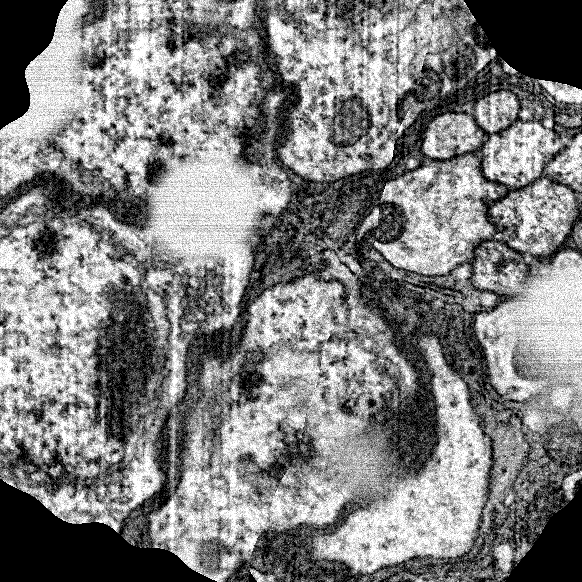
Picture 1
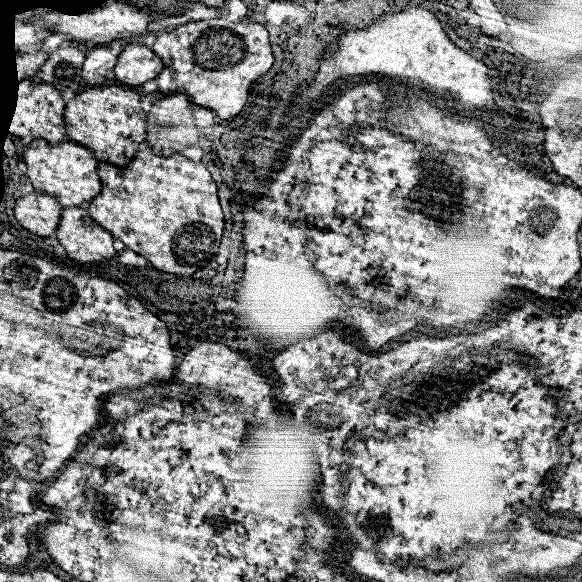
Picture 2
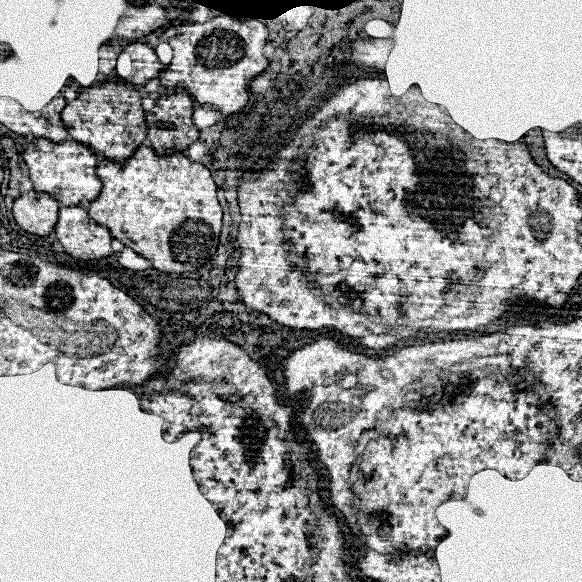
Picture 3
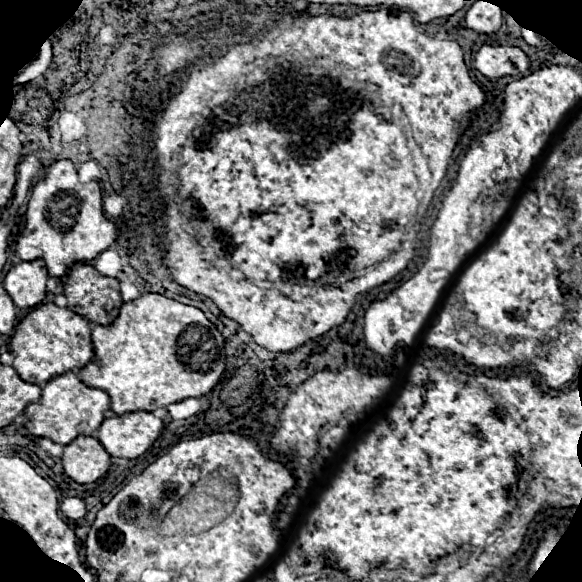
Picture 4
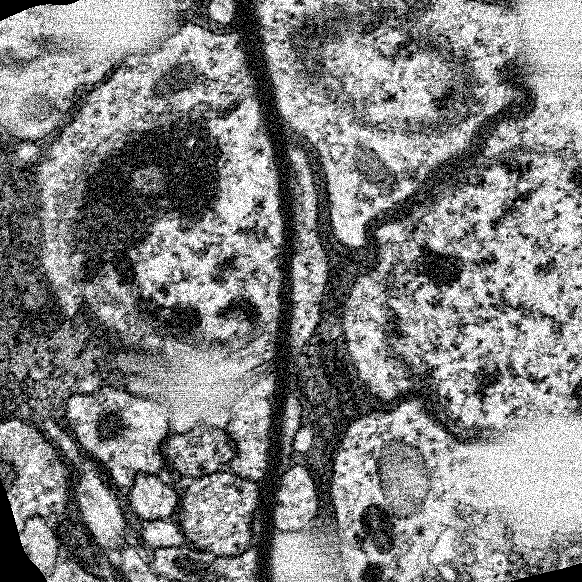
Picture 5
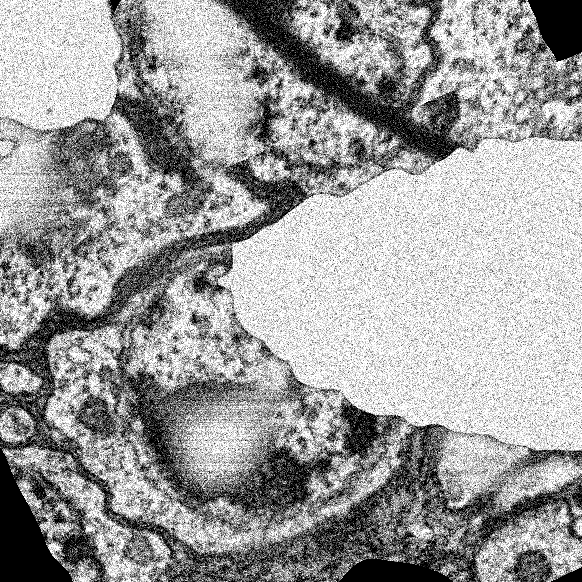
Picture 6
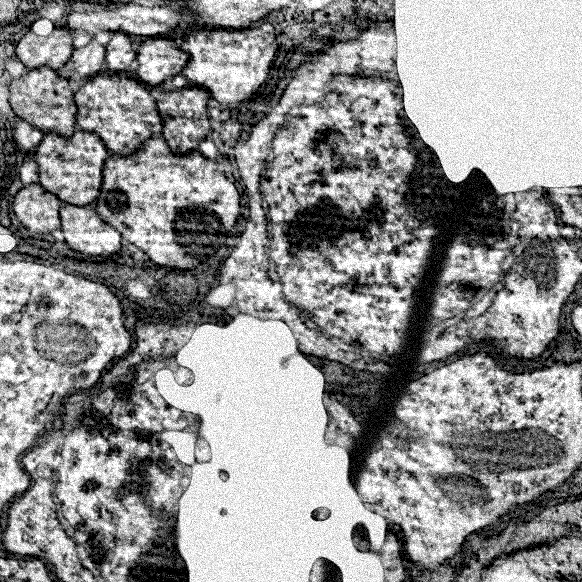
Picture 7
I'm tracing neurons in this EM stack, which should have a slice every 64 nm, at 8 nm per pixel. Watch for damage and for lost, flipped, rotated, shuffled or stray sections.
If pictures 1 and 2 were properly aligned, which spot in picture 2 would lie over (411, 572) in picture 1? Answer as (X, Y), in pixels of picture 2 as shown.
(472, 32)

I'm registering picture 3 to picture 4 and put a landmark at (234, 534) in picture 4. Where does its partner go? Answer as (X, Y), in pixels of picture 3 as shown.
(62, 373)

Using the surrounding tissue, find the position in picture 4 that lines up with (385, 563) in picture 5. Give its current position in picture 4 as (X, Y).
(126, 542)

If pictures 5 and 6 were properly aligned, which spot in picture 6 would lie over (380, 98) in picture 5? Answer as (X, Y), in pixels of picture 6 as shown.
(89, 206)

